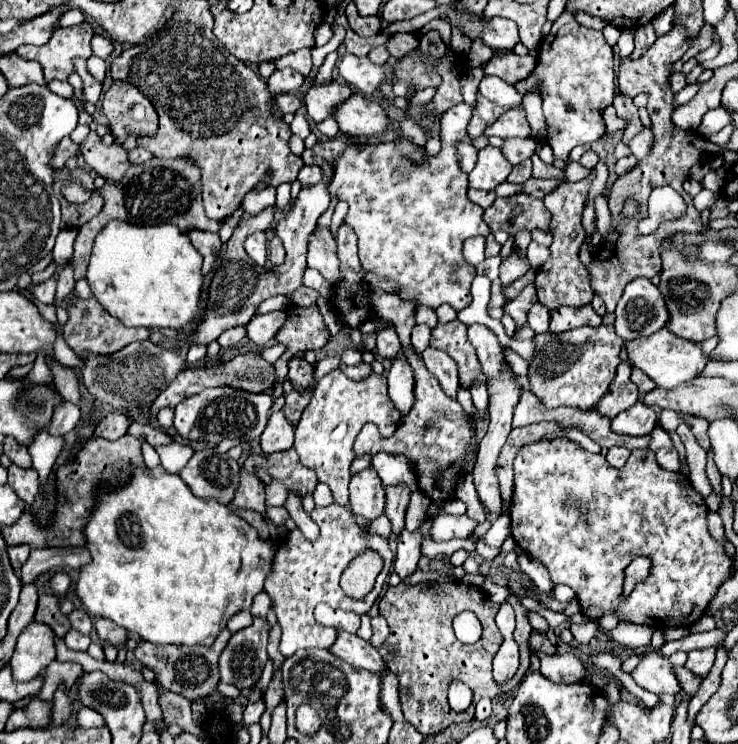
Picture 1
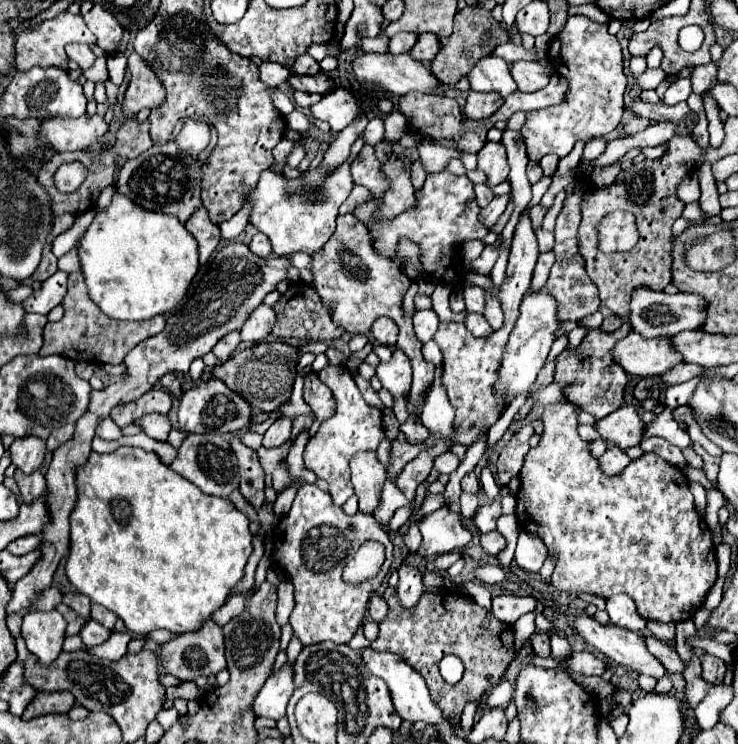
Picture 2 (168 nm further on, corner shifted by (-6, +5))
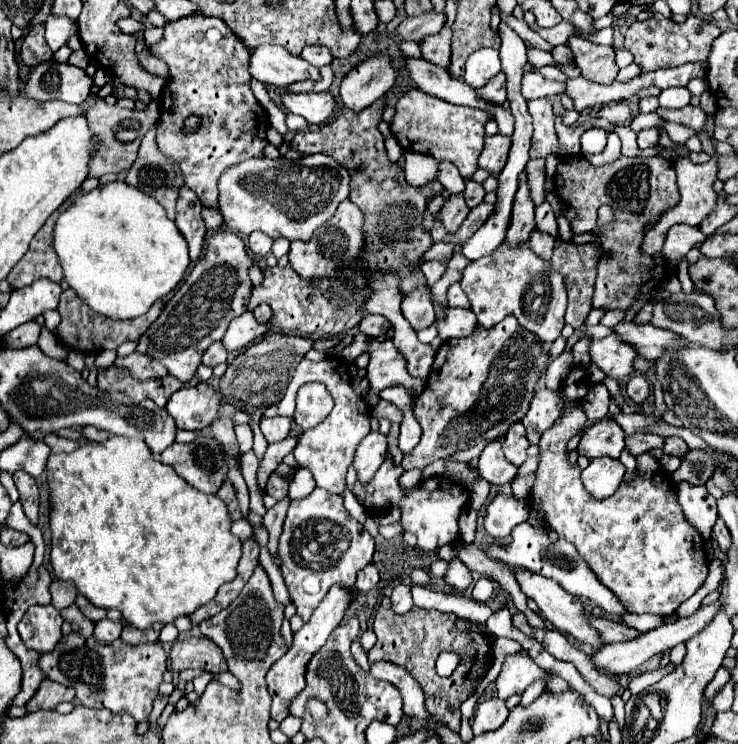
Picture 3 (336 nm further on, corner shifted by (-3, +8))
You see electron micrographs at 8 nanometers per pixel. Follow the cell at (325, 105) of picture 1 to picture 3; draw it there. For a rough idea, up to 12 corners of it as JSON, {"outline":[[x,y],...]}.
{"outline":[[264,44],[248,66],[262,84],[286,88],[320,80],[318,68],[286,48]]}

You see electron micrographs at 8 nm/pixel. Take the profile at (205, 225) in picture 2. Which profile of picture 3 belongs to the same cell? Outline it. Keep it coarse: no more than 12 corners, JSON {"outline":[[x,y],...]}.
{"outline":[[180,186],[174,222],[188,242],[190,260],[200,256],[204,226],[198,196]]}

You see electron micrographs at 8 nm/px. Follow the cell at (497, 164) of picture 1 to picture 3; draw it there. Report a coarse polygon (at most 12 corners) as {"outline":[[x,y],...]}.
{"outline":[[486,136],[478,166],[498,174],[508,160],[510,138]]}

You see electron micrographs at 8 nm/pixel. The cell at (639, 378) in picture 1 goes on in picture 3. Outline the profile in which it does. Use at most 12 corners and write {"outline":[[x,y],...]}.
{"outline":[[644,374],[630,378],[626,392],[636,404],[650,394]]}

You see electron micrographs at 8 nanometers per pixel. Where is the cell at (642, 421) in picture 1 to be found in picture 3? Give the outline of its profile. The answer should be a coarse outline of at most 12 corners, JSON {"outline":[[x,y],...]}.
{"outline":[[610,416],[586,428],[580,456],[620,458],[624,430]]}

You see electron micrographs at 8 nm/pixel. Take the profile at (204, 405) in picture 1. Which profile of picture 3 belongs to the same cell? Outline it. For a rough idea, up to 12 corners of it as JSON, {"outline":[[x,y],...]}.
{"outline":[[210,384],[182,388],[166,404],[180,430],[202,430],[218,416]]}

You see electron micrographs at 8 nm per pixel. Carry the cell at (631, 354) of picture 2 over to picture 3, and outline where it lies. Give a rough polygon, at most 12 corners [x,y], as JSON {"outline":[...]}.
{"outline":[[610,334],[590,340],[590,362],[610,378],[634,372],[636,350]]}

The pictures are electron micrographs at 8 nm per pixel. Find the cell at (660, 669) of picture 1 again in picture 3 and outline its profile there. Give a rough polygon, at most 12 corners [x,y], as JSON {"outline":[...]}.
{"outline":[[514,568],[522,592],[560,632],[602,648],[582,602],[554,580]]}

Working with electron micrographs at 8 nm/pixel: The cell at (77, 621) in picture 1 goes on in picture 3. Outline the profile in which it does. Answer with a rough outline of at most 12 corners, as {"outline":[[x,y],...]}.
{"outline":[[54,580],[52,606],[62,610],[74,604],[76,586]]}

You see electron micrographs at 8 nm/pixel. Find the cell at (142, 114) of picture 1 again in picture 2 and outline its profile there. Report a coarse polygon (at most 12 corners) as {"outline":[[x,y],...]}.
{"outline":[[135,53],[121,103],[125,117],[163,105],[165,89]]}

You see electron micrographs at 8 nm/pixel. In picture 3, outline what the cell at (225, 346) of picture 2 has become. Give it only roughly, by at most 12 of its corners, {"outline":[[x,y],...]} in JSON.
{"outline":[[222,342],[214,344],[202,356],[204,366],[214,368],[226,362],[228,352]]}

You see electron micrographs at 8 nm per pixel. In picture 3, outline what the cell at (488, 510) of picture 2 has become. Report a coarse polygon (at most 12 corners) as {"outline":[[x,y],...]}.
{"outline":[[498,494],[488,506],[484,528],[504,540],[528,518],[524,500]]}

